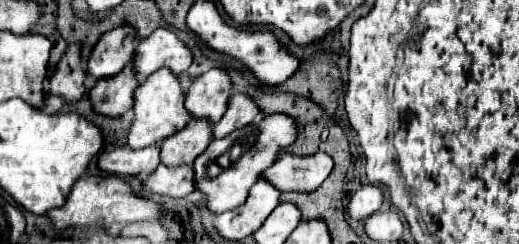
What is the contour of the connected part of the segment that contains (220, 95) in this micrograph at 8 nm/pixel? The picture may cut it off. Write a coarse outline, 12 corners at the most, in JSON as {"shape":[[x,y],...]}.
{"shape":[[226,69],[200,75],[186,93],[194,117],[218,123],[232,81]]}

